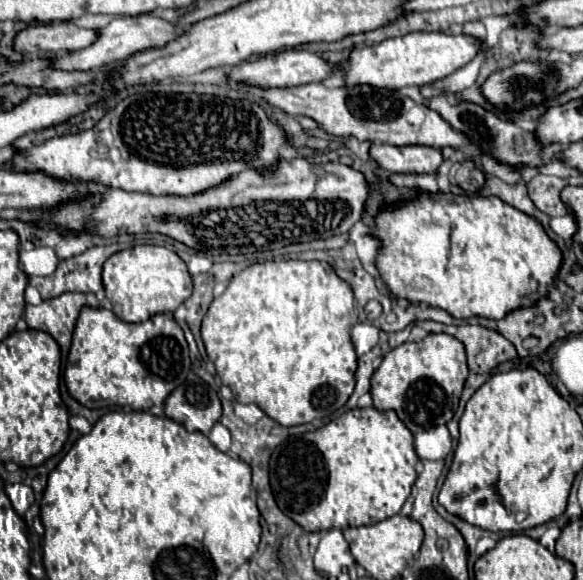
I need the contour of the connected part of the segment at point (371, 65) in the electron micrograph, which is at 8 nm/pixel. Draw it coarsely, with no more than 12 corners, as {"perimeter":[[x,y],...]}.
{"perimeter":[[417,31],[353,49],[347,85],[427,85],[483,49]]}

